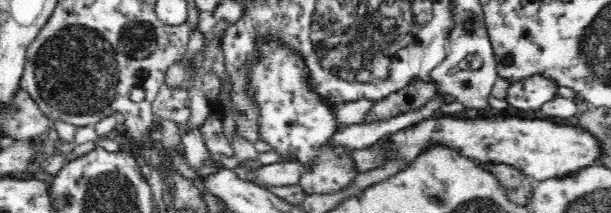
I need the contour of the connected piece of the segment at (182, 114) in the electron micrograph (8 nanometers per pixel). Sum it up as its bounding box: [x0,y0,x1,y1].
[151,82,191,124]

